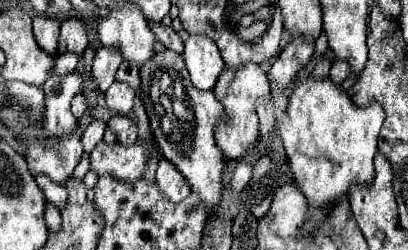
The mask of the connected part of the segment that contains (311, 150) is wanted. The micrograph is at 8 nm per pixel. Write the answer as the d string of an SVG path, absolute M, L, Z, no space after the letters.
M309 76L305 82L299 82L289 96L287 110L279 116L279 136L285 146L285 154L289 158L295 184L307 196L311 206L311 216L303 224L305 232L313 232L319 226L321 216L331 206L331 202L339 200L347 194L353 182L369 184L373 178L373 156L377 152L377 138L381 124L385 120L385 112L381 104L369 104L367 108L357 108L349 98L347 90L341 84L331 82L329 78L315 78Z

